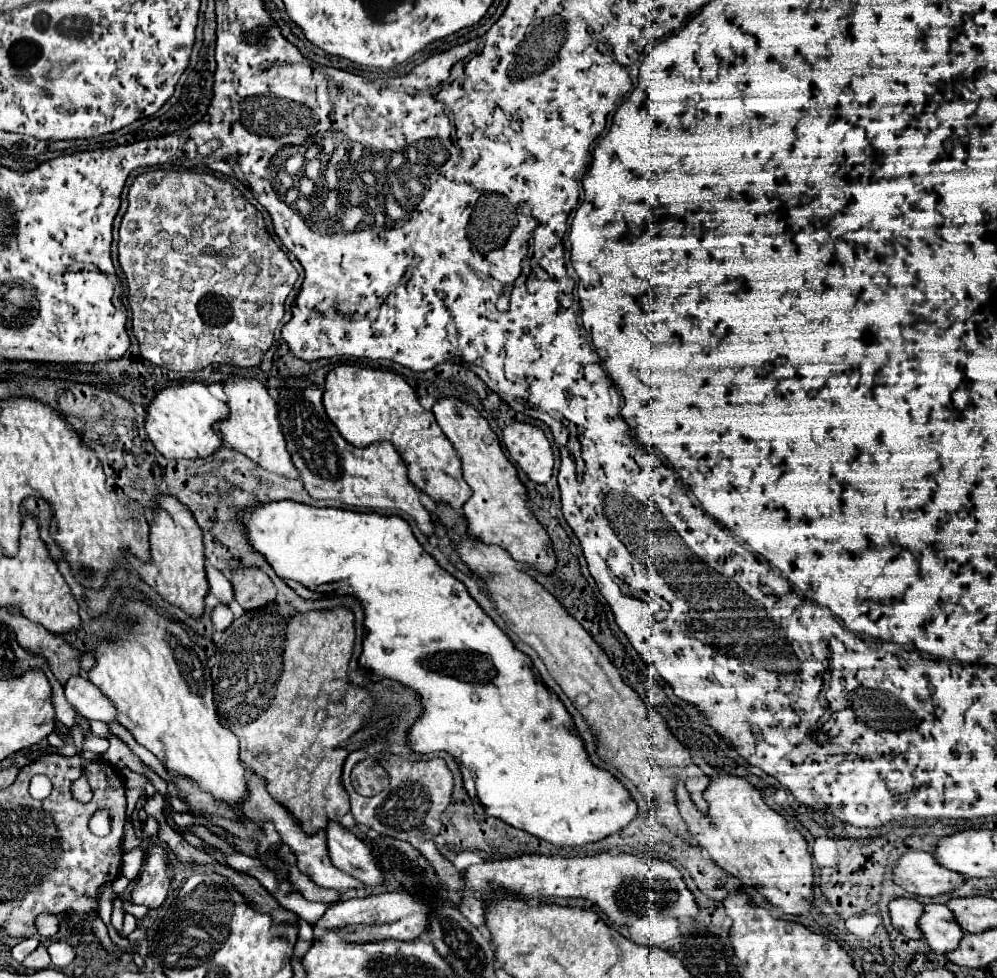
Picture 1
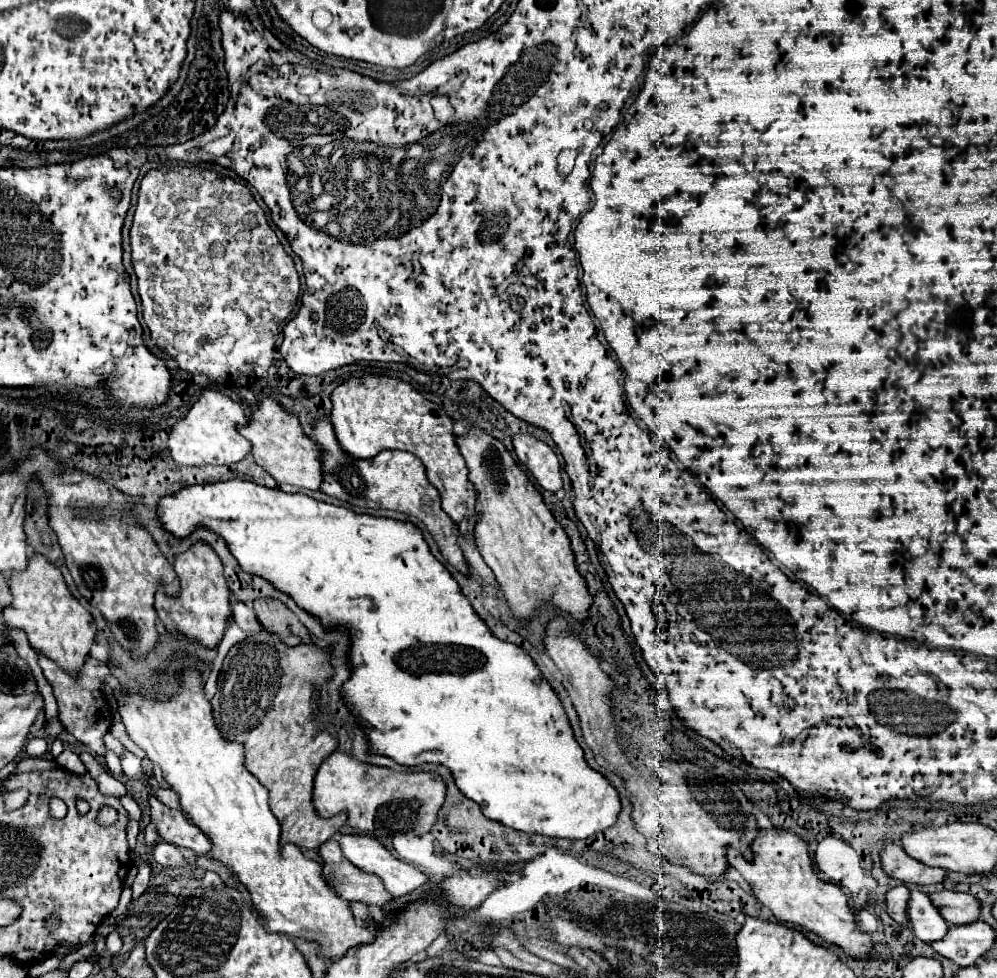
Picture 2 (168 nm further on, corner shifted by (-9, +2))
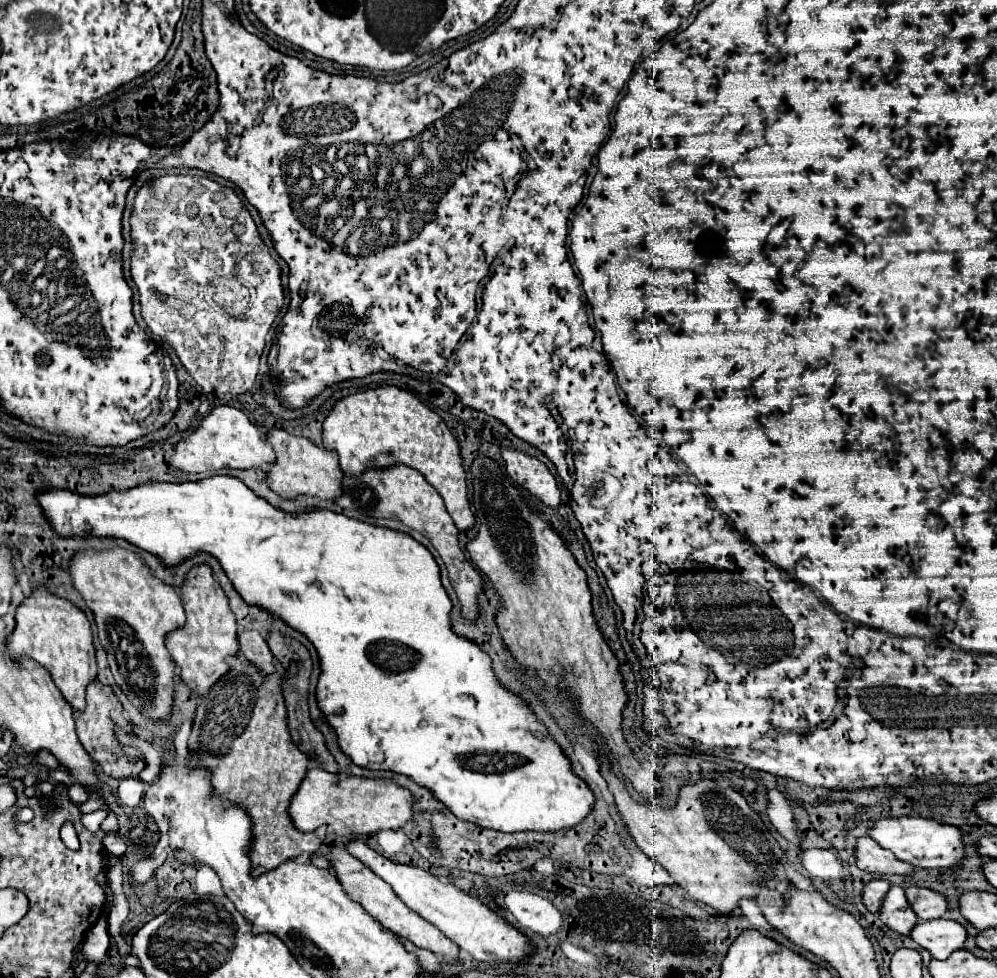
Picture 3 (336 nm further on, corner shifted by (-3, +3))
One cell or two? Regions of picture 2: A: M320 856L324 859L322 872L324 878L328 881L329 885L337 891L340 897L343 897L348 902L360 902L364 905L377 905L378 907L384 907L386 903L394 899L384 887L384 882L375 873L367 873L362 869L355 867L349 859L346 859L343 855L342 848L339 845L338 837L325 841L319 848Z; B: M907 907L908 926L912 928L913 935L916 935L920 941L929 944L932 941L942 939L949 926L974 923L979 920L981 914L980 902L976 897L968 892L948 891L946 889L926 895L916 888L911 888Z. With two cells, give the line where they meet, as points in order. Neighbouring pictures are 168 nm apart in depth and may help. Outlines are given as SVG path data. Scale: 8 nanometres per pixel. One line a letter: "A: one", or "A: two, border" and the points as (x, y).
A: one
B: two, border (928, 895), (928, 900), (949, 925)

